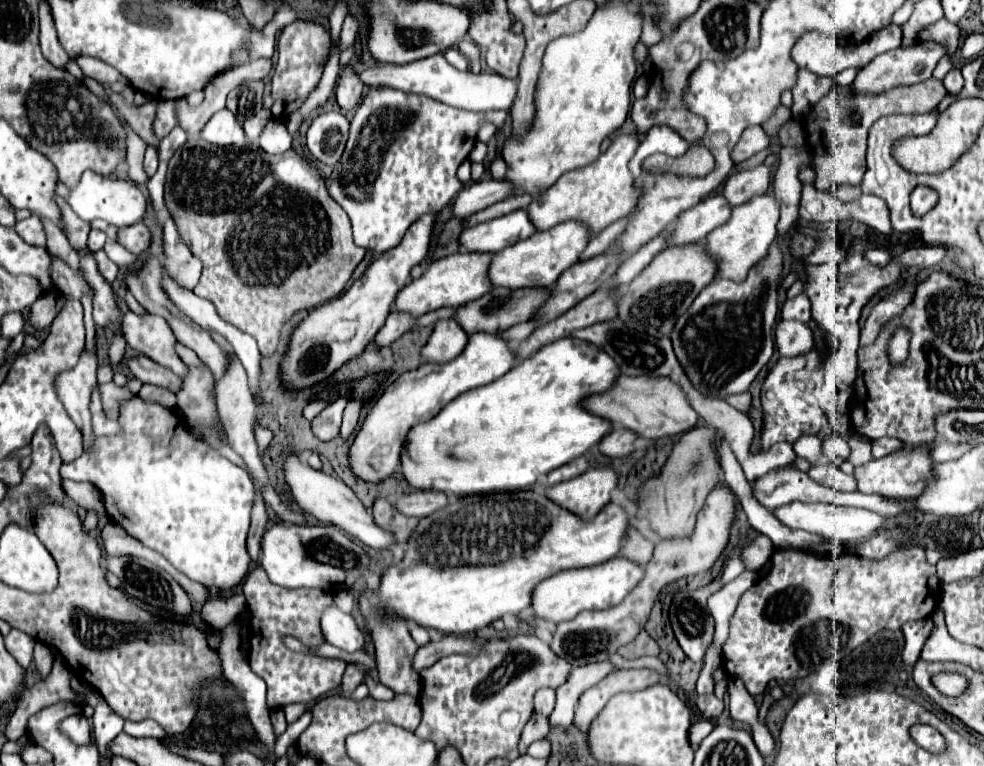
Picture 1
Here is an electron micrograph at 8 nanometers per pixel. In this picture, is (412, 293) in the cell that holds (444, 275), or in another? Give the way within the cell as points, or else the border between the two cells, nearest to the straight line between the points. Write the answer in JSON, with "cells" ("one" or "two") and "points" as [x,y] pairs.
{"cells":"one","points":[[428,281]]}

